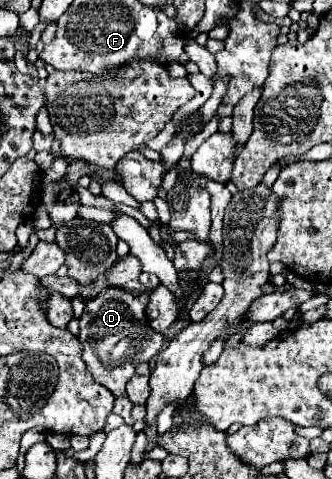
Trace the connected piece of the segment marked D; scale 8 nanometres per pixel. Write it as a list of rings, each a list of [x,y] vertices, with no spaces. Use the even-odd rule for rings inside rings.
[[[107,288],[101,296],[85,304],[85,312],[79,320],[81,334],[79,340],[83,344],[83,360],[93,374],[93,378],[111,390],[115,396],[115,408],[113,412],[119,414],[125,424],[133,424],[131,418],[131,400],[125,394],[125,382],[135,374],[135,366],[139,362],[151,360],[161,348],[163,348],[163,336],[149,328],[145,318],[145,306],[149,296],[131,296],[125,290],[119,288]],[[121,340],[129,340],[127,348],[121,352]]]

